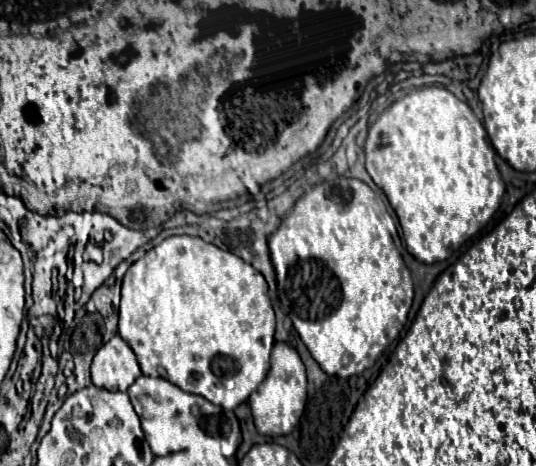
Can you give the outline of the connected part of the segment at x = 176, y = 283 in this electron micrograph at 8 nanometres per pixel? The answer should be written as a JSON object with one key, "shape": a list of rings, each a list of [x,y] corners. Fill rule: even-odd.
{"shape":[[[174,235],[164,239],[160,245],[152,247],[150,251],[146,251],[146,255],[142,259],[138,259],[136,263],[130,265],[130,269],[126,271],[124,279],[122,279],[122,301],[120,301],[120,319],[118,320],[118,335],[132,347],[132,351],[138,357],[140,369],[144,375],[148,377],[164,377],[170,383],[178,385],[182,391],[190,389],[190,393],[202,395],[208,401],[212,401],[214,405],[220,405],[224,409],[236,409],[240,403],[244,403],[250,393],[264,381],[264,377],[268,375],[270,369],[270,351],[274,347],[274,309],[268,297],[268,285],[266,279],[262,277],[260,271],[256,271],[250,263],[244,263],[240,257],[232,255],[230,251],[222,251],[212,243],[202,241],[200,237],[188,237],[188,235]]]}

